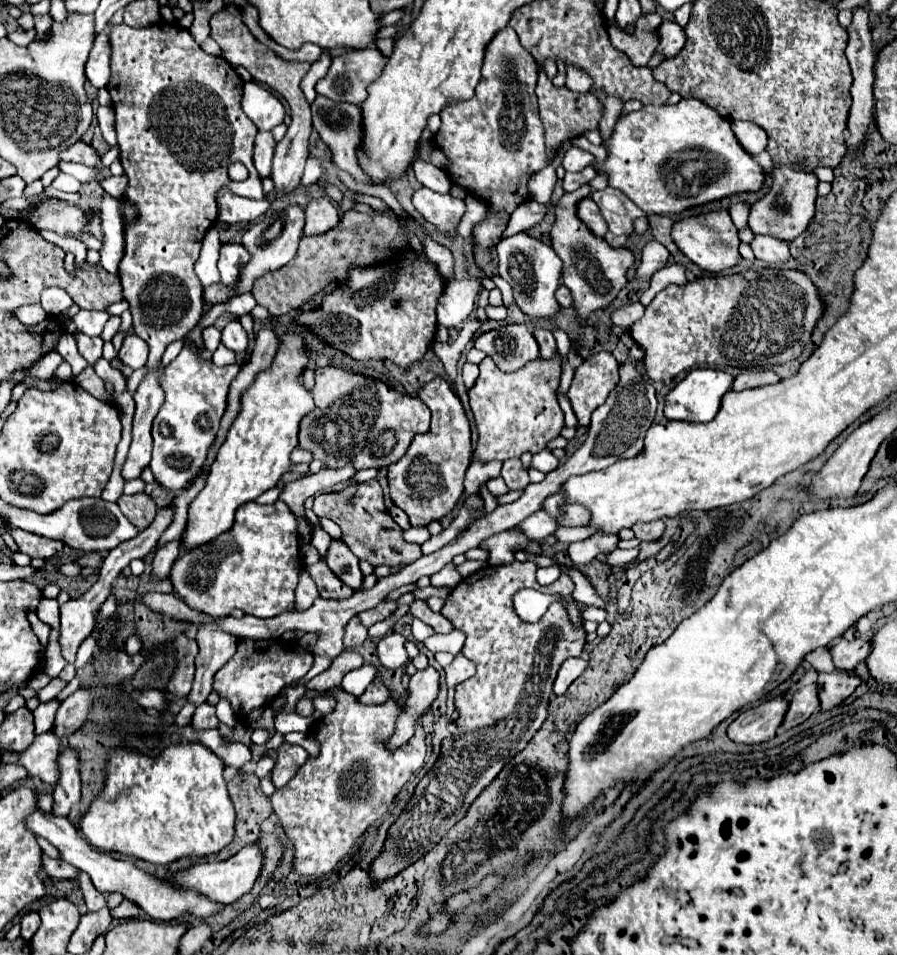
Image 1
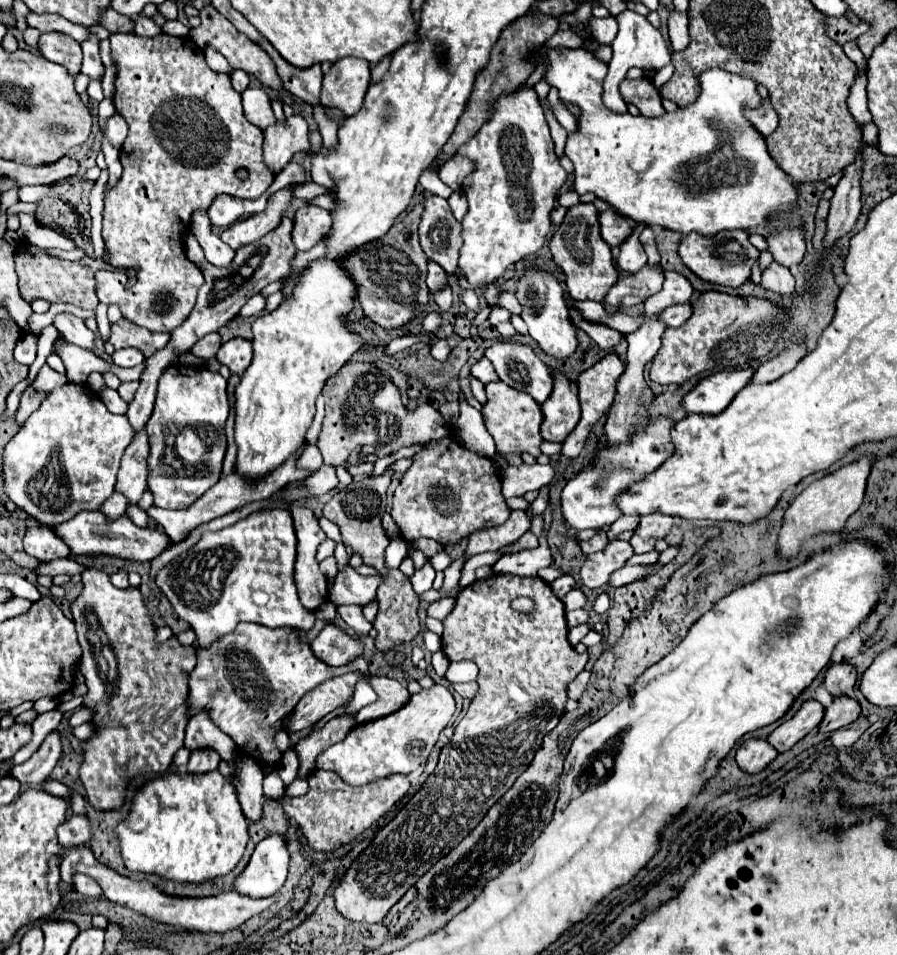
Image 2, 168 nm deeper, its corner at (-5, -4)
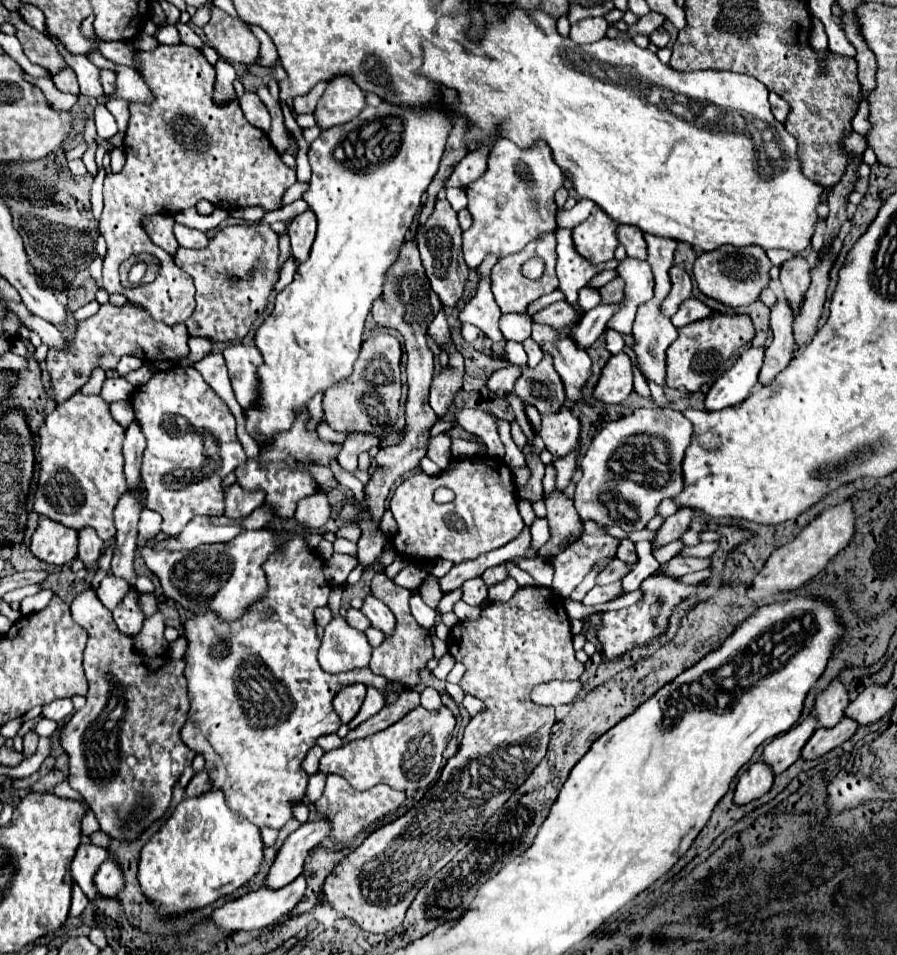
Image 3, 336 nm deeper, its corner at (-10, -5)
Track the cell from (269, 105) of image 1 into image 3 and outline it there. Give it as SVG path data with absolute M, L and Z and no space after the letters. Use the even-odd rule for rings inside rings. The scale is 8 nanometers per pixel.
M249 92L243 94L241 100L239 100L239 104L241 104L241 110L243 110L245 118L247 118L255 128L259 128L259 130L263 130L263 132L269 130L269 126L271 126L271 116L269 116L265 104L261 102L261 98L259 98L257 94L249 94Z

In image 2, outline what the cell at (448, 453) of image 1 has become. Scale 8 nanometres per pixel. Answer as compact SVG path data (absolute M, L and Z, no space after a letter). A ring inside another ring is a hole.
M450 433L448 437L428 443L428 449L420 451L418 455L414 455L414 463L412 467L404 473L396 493L394 493L394 501L392 501L392 519L396 521L400 535L408 541L420 539L420 537L428 537L438 541L440 545L456 545L458 541L462 541L464 537L468 537L470 533L474 533L476 529L484 529L484 527L500 527L508 521L510 517L510 509L504 503L504 495L502 495L502 481L500 481L500 471L496 469L494 461L482 455L476 455L468 449L464 449L456 439L452 439L454 435Z

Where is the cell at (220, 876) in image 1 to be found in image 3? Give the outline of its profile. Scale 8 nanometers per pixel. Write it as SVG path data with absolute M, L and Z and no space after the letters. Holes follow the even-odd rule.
M323 820L305 822L295 832L291 832L277 850L269 874L265 876L265 886L277 890L291 884L303 872L303 862L309 852L319 846L325 836L329 836L329 824Z

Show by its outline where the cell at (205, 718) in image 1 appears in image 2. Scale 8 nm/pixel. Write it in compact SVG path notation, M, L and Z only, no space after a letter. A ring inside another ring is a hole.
M196 751L190 755L190 761L188 761L188 773L210 773L210 771L216 771L218 769L218 763L220 763L220 755L218 753L212 753L212 751Z

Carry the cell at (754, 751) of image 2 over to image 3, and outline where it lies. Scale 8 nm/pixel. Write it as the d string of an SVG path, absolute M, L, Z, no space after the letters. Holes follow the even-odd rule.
M759 760L741 774L735 788L735 802L745 804L759 798L765 792L769 792L771 784L773 784L773 770L769 770L769 766L765 766L765 762Z

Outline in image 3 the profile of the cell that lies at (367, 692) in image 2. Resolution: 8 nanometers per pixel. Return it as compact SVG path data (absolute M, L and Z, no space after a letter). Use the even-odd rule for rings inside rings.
M299 530L293 534L293 538L287 542L285 546L285 552L279 552L279 554L273 554L269 558L269 562L265 562L265 574L267 574L267 582L269 582L269 590L265 594L265 598L261 598L257 604L253 604L247 612L245 612L245 618L239 618L231 624L221 624L213 614L201 614L201 616L191 616L189 620L183 622L183 628L185 628L185 638L189 640L189 646L187 646L187 654L185 654L185 660L187 660L187 666L185 666L185 678L187 678L187 684L189 684L189 700L191 700L191 710L187 714L187 722L183 724L181 728L181 738L183 742L195 750L195 752L201 752L207 760L207 768L211 770L211 780L213 780L213 788L221 788L225 790L227 794L227 802L233 810L241 812L249 822L253 822L255 826L263 828L263 826L271 826L275 830L279 830L289 818L291 818L291 808L289 808L289 802L291 800L303 800L305 798L305 786L307 786L307 774L301 770L301 760L305 758L307 750L315 746L315 740L323 734L333 734L337 732L339 728L339 718L337 714L333 712L333 706L331 706L331 700L333 696L347 684L353 684L353 682L361 682L361 684L367 684L367 686L375 686L379 692L385 692L387 688L387 680L385 678L379 678L377 674L373 674L368 667L357 668L346 672L346 674L330 674L325 672L321 666L319 666L319 660L317 660L317 650L321 646L321 638L317 636L317 630L315 630L315 618L313 618L313 612L315 608L319 606L327 606L329 594L331 594L331 584L325 580L323 576L323 562L319 560L319 556L309 548L307 544L307 536L309 532L307 530Z

